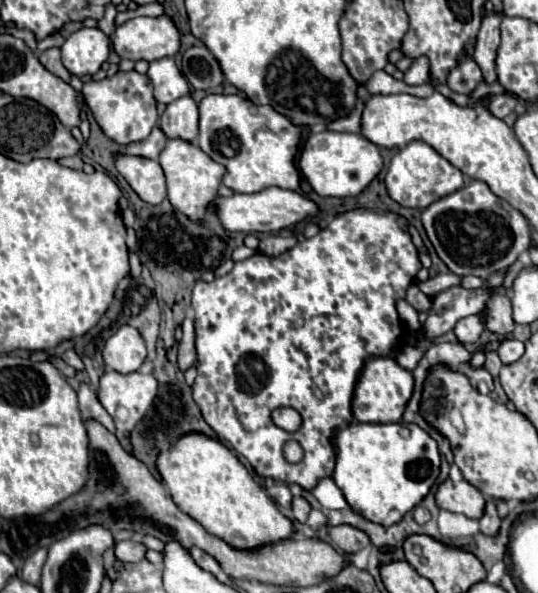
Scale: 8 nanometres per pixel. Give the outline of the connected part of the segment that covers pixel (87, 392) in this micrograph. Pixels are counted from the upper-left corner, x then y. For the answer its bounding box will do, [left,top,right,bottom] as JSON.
[78,385,116,431]

